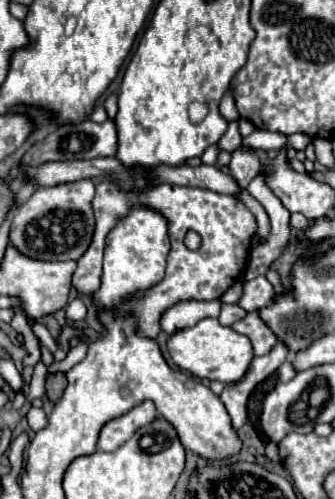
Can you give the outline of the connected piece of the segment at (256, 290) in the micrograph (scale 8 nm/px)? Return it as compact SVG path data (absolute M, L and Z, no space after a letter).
M256 278L244 284L244 294L238 302L246 312L272 306L276 302L276 292L272 292L272 284L267 279Z

